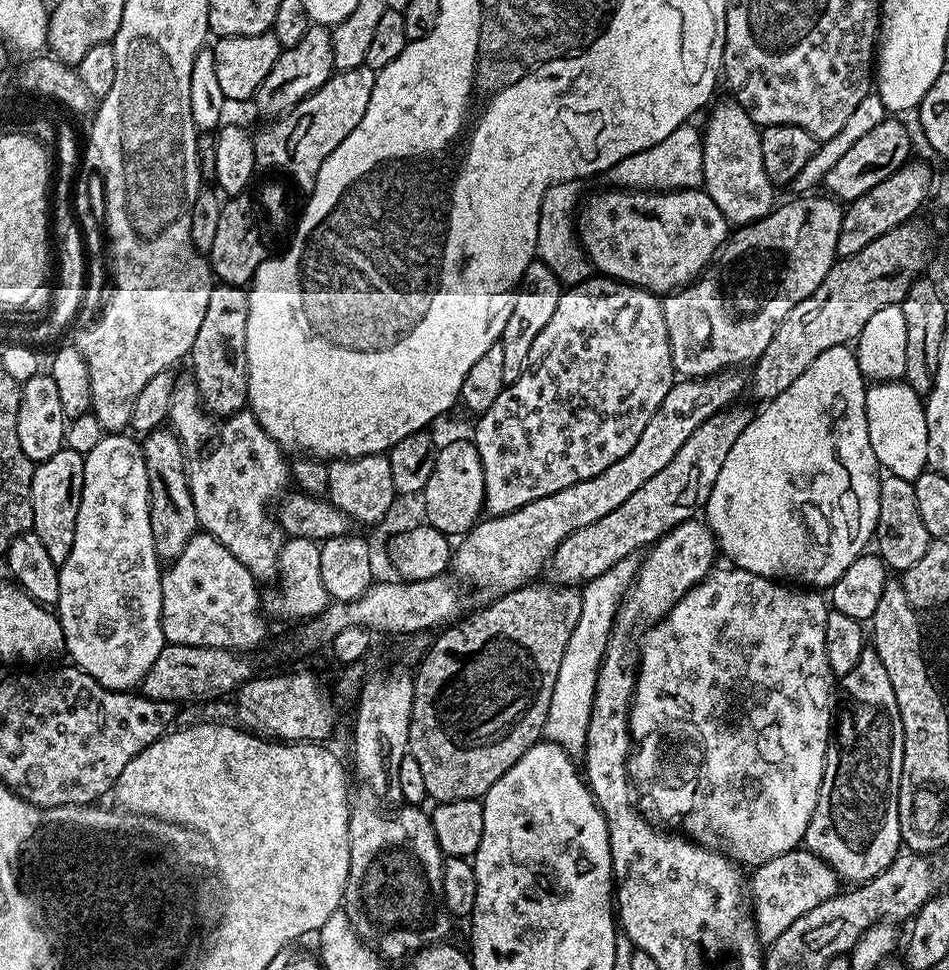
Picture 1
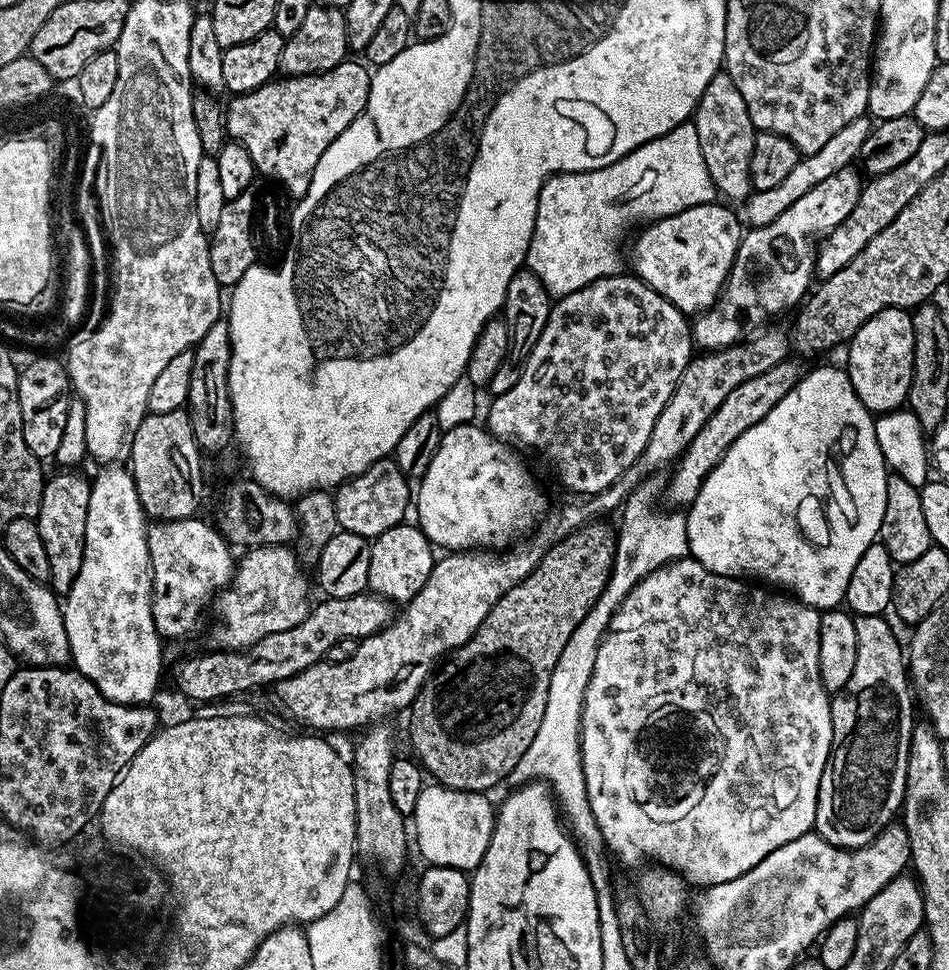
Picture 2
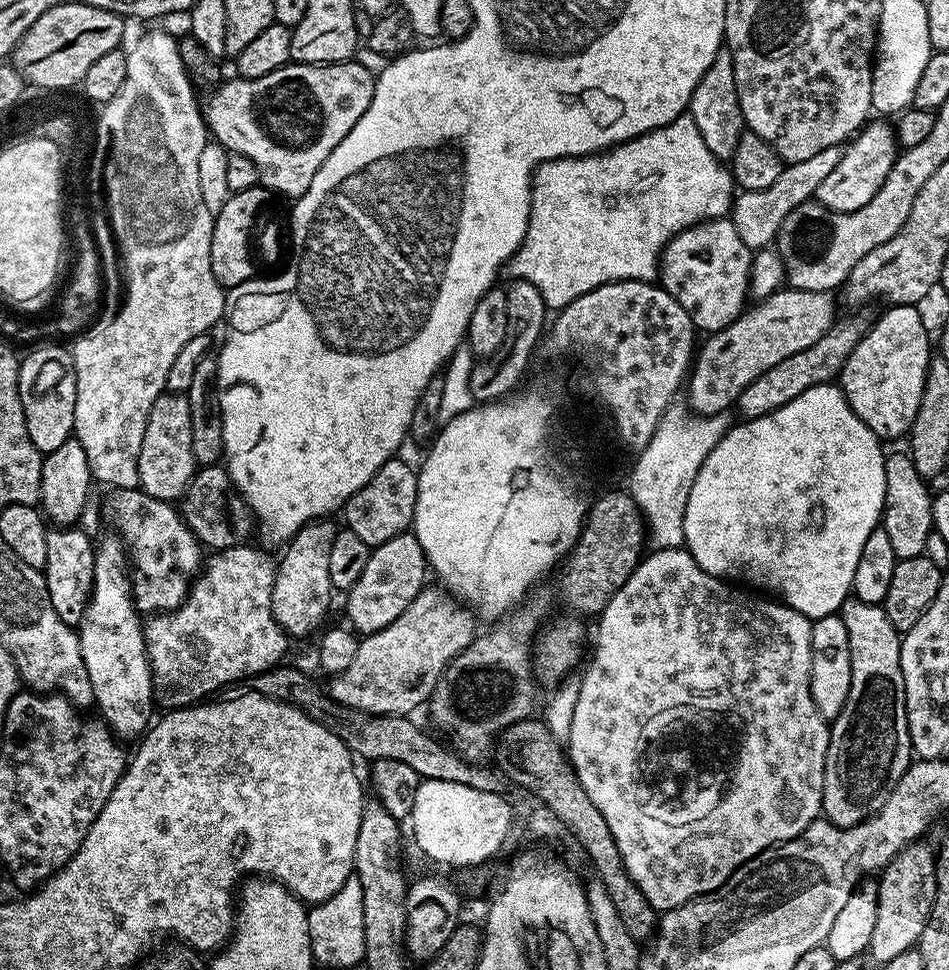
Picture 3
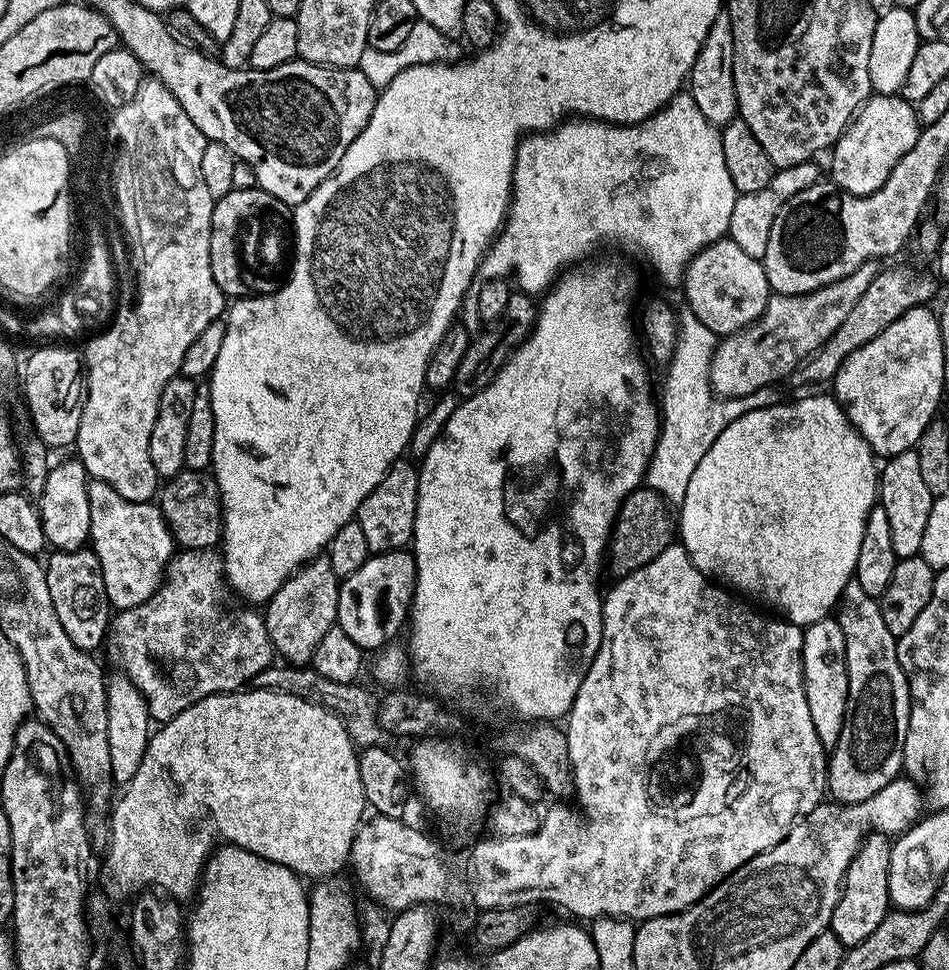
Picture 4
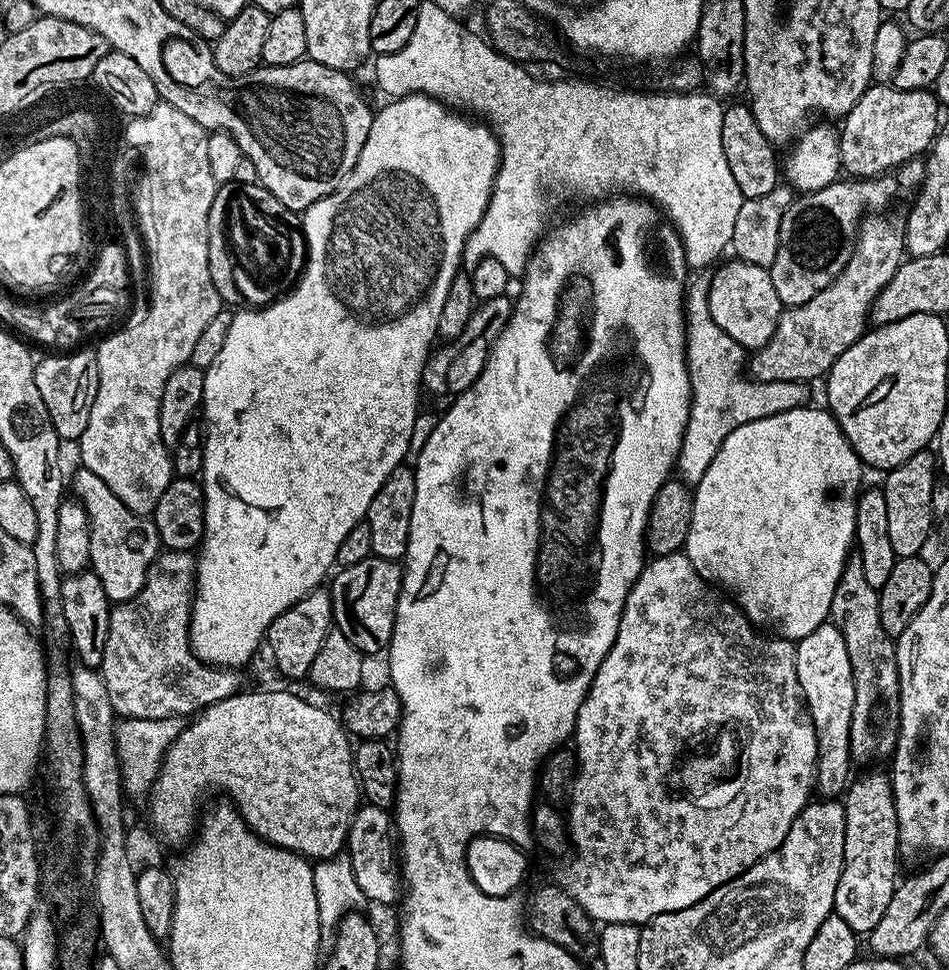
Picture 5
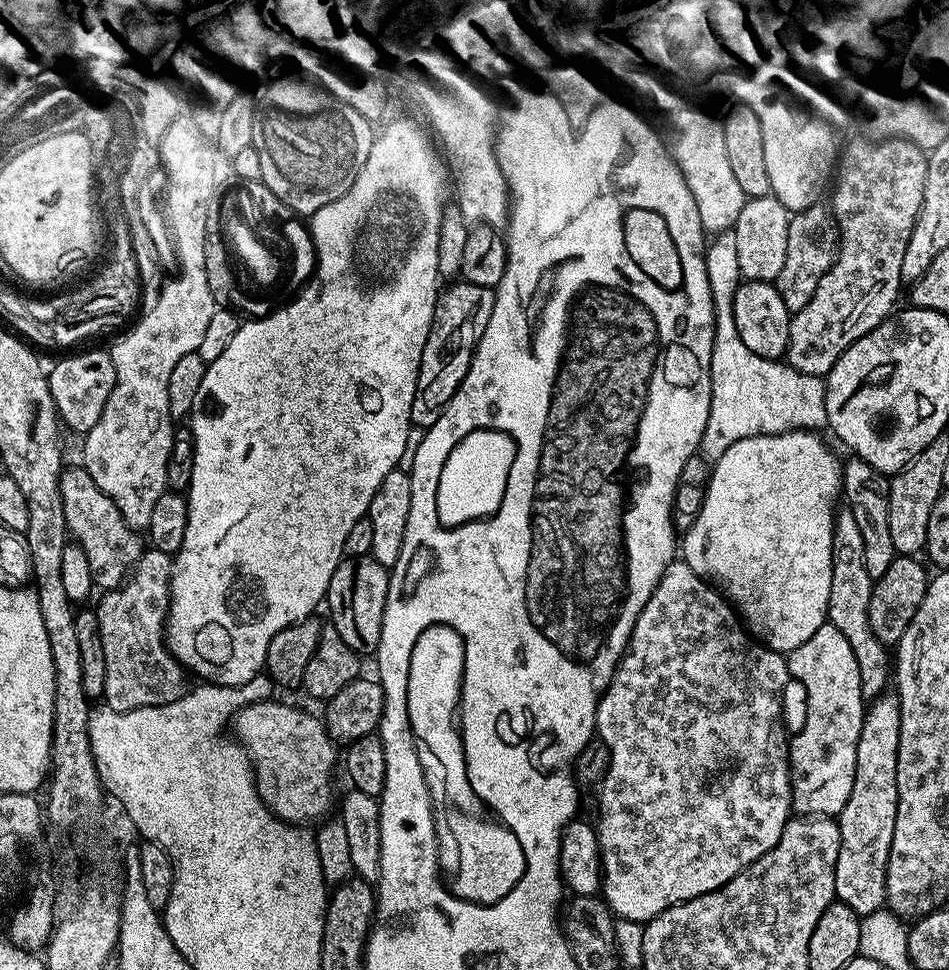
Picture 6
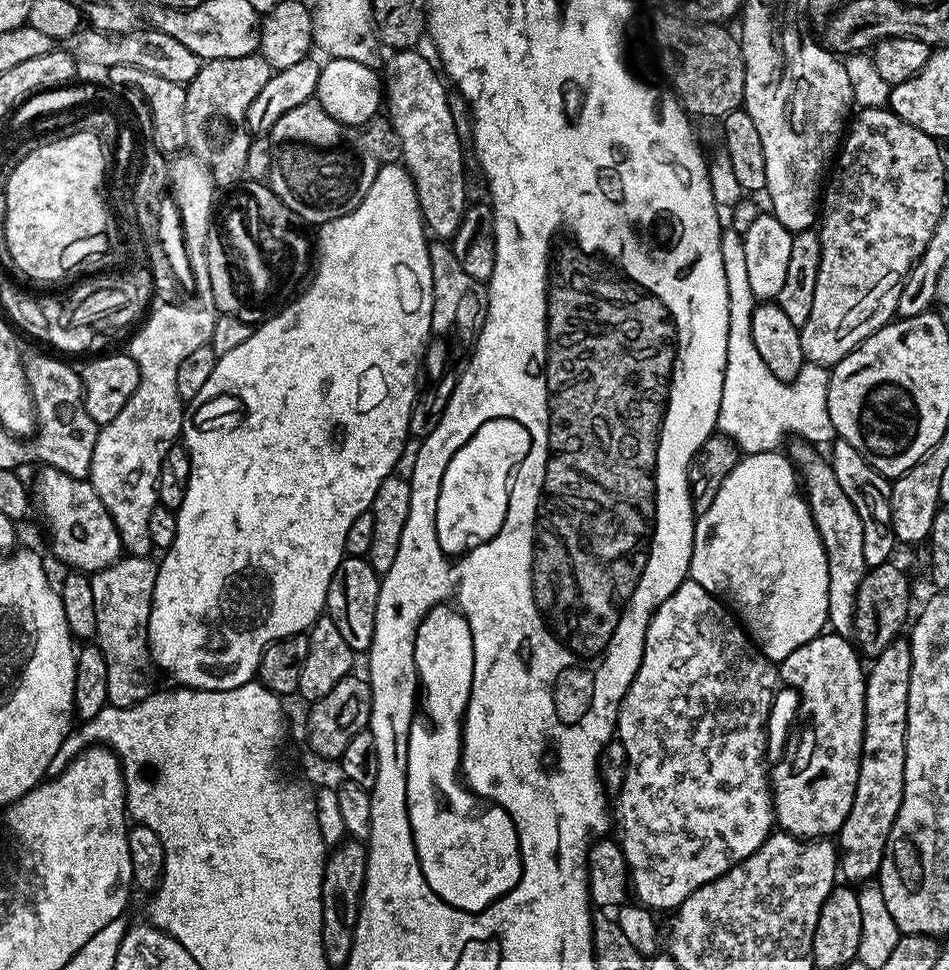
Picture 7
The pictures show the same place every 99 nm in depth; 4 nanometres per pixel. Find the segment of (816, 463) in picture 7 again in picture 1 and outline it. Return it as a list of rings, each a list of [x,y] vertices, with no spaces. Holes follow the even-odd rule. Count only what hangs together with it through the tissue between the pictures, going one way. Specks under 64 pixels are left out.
[[[872,646],[862,650],[862,658],[850,674],[842,677],[844,696],[849,704],[844,708],[844,717],[839,717],[834,728],[828,758],[824,761],[824,777],[802,844],[807,851],[822,858],[836,871],[841,881],[863,882],[873,880],[894,862],[902,850],[898,826],[898,786],[902,778],[902,718],[898,714],[898,698],[894,698],[894,685],[886,666]]]

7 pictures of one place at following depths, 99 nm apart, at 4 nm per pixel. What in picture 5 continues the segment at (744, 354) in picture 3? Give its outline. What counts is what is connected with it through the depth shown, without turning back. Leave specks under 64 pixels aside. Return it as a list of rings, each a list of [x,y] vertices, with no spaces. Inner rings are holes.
[[[868,214],[860,221],[860,229],[856,232],[856,245],[850,254],[850,262],[836,277],[826,290],[814,294],[810,302],[802,302],[797,308],[785,307],[778,318],[778,326],[761,348],[755,349],[752,360],[751,379],[764,382],[809,382],[827,377],[828,371],[838,362],[838,358],[849,348],[859,336],[863,336],[870,320],[872,303],[878,294],[894,278],[898,266],[905,259],[904,225],[898,219],[891,220],[888,214]]]

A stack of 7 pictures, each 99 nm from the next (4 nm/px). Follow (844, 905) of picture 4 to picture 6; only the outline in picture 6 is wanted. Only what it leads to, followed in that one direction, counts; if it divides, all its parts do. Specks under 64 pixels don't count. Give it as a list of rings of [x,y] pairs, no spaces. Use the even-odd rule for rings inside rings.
[[[888,690],[867,705],[860,726],[856,752],[856,777],[850,798],[840,811],[840,849],[834,870],[836,900],[863,918],[886,904],[884,879],[898,810],[898,746],[900,745],[900,697]]]

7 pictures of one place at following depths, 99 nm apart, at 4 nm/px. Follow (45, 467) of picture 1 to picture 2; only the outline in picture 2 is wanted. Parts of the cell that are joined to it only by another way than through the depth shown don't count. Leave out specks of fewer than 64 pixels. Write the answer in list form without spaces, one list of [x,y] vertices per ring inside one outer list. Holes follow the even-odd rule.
[[[56,470],[44,481],[40,512],[34,517],[38,534],[42,534],[42,546],[46,546],[46,558],[50,558],[50,587],[57,594],[67,594],[74,578],[82,570],[84,535],[86,534],[86,510],[90,506],[89,477],[79,476],[76,470]]]

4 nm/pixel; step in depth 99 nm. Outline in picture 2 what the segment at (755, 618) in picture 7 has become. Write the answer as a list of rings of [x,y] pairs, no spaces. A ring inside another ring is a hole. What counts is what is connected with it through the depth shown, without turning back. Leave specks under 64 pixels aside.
[[[816,368],[813,372],[805,371],[801,375],[800,381],[762,418],[762,422],[754,422],[746,434],[742,434],[726,450],[726,454],[710,470],[710,474],[702,482],[702,490],[698,490],[698,498],[687,509],[688,517],[688,551],[691,559],[702,562],[706,570],[714,574],[723,576],[734,576],[737,578],[747,578],[752,582],[763,582],[776,590],[783,590],[791,594],[795,599],[800,600],[803,604],[808,604],[811,608],[817,610],[836,610],[844,604],[844,595],[846,586],[850,586],[850,574],[854,574],[854,566],[858,566],[858,558],[866,554],[866,550],[871,544],[877,543],[882,526],[882,518],[886,514],[886,486],[890,470],[897,476],[900,476],[916,487],[924,487],[927,484],[930,473],[930,454],[926,441],[926,434],[914,416],[908,409],[897,409],[895,412],[888,412],[879,415],[874,419],[873,413],[868,411],[866,406],[854,394],[854,386],[850,382],[847,371],[840,368]]]

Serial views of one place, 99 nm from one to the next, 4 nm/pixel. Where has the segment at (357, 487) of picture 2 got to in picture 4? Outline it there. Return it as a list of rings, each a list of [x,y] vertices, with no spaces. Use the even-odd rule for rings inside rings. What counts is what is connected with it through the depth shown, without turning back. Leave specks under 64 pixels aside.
[[[401,458],[392,463],[390,470],[386,470],[382,482],[378,482],[378,486],[374,486],[374,490],[362,498],[362,506],[358,506],[354,519],[358,526],[362,526],[369,553],[399,552],[413,543],[419,485],[417,465],[411,459]]]

